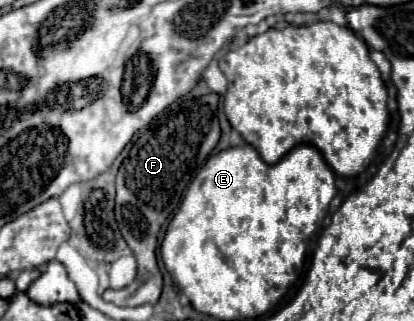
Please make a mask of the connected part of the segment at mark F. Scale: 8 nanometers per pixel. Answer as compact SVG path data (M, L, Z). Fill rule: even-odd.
M208 93L204 97L178 99L148 125L148 129L132 145L130 155L122 161L122 167L116 175L116 221L122 237L126 239L134 255L124 255L112 263L110 269L112 289L104 291L102 295L104 301L112 301L116 305L126 303L136 305L144 301L150 301L154 305L158 301L162 291L162 275L154 253L158 233L162 223L174 213L174 207L180 205L180 199L184 197L184 191L194 179L194 175L204 167L208 155L218 145L220 125L216 111L218 111L216 93Z

